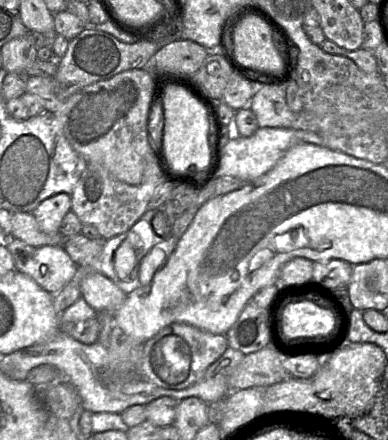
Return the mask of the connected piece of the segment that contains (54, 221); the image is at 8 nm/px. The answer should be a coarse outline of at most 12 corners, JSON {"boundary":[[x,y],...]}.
{"boundary":[[70,195],[43,200],[32,215],[44,233],[56,234],[70,210]]}

